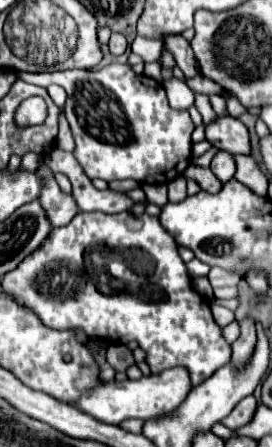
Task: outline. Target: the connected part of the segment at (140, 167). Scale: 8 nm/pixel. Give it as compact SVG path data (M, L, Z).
M110 64L96 72L78 70L78 68L62 70L62 72L42 72L42 74L18 72L18 78L44 88L50 84L58 84L66 88L68 100L66 100L64 114L76 140L74 156L88 178L92 180L102 178L106 182L132 178L142 184L168 184L176 176L182 176L182 172L188 168L190 156L192 156L190 134L194 130L190 114L186 110L170 108L166 90L162 88L162 84L158 84L156 80L144 74L134 74L128 64Z

